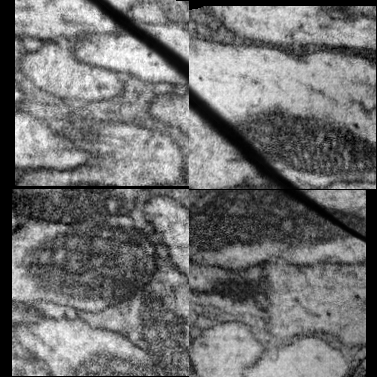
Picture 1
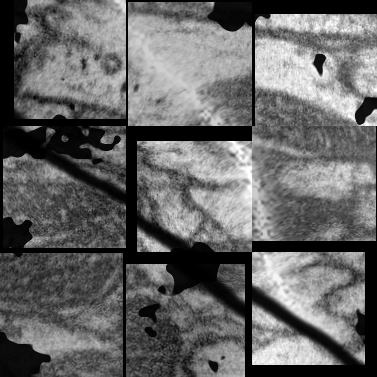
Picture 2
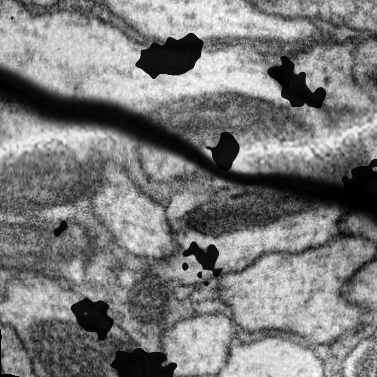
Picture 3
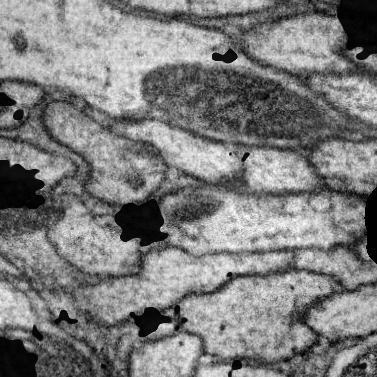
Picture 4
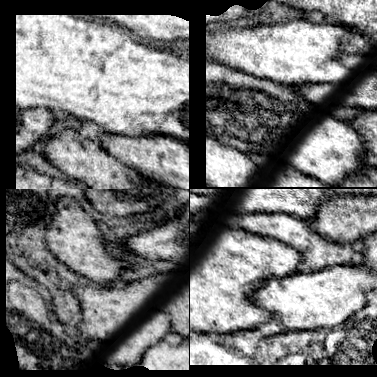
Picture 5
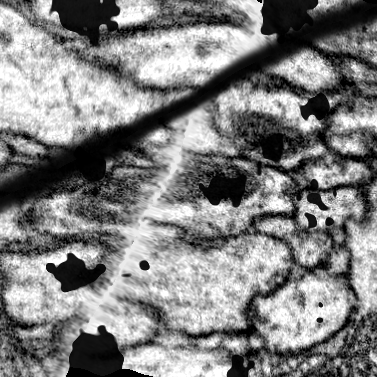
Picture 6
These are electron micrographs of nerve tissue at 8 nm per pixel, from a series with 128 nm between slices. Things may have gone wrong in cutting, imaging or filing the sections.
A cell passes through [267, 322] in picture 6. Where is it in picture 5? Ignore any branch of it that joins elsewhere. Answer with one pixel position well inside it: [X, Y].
[313, 301]

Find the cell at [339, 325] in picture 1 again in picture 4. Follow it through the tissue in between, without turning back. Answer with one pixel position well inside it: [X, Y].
[260, 318]

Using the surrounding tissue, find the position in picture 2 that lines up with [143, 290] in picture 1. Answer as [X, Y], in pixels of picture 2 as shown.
[134, 302]

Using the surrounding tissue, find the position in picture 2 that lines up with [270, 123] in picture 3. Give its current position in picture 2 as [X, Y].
[283, 114]

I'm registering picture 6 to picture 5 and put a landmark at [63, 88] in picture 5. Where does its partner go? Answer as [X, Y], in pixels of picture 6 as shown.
[39, 113]

